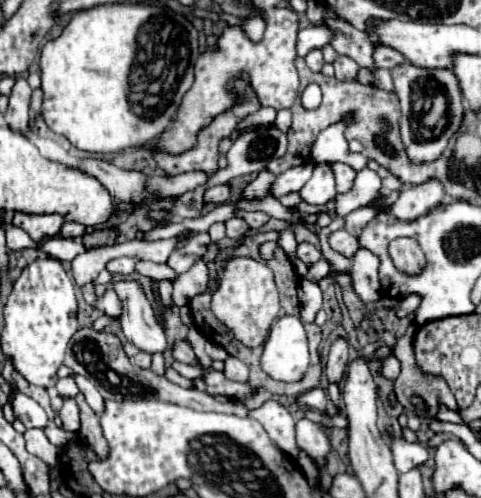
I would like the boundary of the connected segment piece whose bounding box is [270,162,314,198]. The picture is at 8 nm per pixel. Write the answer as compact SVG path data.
M306 162L306 164L288 168L286 172L278 174L278 176L276 176L276 182L274 182L272 188L270 188L270 194L278 198L278 196L288 194L288 192L298 192L298 190L310 180L312 168L314 168L314 164L312 164L312 162Z

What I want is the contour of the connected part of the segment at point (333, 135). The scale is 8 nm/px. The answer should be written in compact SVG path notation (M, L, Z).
M336 124L336 126L330 126L330 128L322 130L318 134L316 142L312 144L310 156L312 156L314 162L342 162L342 164L348 164L356 172L366 166L366 156L364 154L356 154L356 152L348 150L348 140L344 138L344 124Z

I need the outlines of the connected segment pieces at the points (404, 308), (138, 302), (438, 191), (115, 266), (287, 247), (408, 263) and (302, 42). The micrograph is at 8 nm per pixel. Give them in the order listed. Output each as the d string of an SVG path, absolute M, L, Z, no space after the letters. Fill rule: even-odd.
M406 296L406 298L402 298L400 304L396 306L396 316L398 318L404 318L404 316L412 314L418 308L418 304L420 304L420 298L418 296Z
M118 280L112 282L110 288L116 290L118 298L122 300L120 324L124 336L144 352L164 352L168 342L142 284L136 280Z
M428 180L426 184L418 186L404 186L398 200L388 208L388 212L400 218L402 222L416 220L430 212L432 208L436 208L442 202L442 198L444 190L442 184L438 184L438 180Z
M120 258L120 260L112 260L106 266L112 274L130 274L134 272L134 258Z
M286 228L286 230L282 230L280 232L280 238L278 238L278 246L288 254L288 256L294 256L296 252L296 238L294 238L294 232L290 230L290 228Z
M398 238L388 246L388 251L392 260L394 260L394 264L396 264L396 268L400 268L408 274L414 274L414 272L422 270L422 264L426 264L424 256L422 256L422 250L420 250L416 240Z
M308 26L298 34L298 56L306 56L314 48L324 48L330 42L330 30L326 26Z

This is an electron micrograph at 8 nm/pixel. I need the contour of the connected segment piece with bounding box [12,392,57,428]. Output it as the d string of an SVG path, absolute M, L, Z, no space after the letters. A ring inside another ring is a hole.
M16 392L14 394L14 414L24 422L26 428L57 427L53 420L46 418L46 412L36 400L30 400L30 396Z

